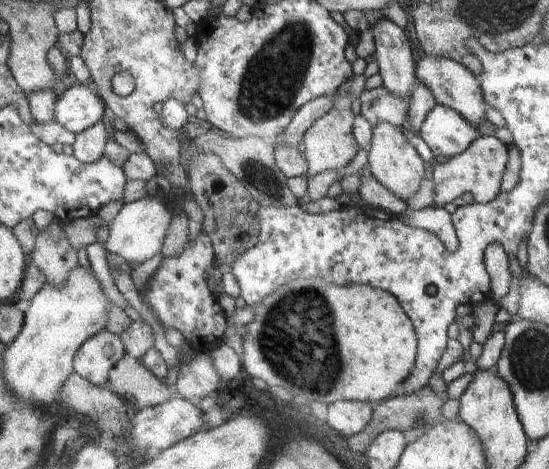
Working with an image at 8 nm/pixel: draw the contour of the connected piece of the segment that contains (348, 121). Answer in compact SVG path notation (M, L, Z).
M346 85L342 88L342 94L339 94L335 109L328 113L325 117L317 120L317 123L307 131L305 137L306 154L310 161L310 173L306 176L306 180L329 170L338 170L349 163L353 163L353 159L357 157L357 153L362 147L359 145L355 137L354 125L356 123L356 115L353 113L353 102L355 97L349 93Z

